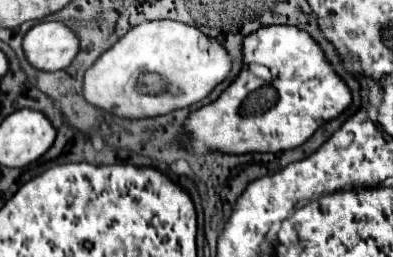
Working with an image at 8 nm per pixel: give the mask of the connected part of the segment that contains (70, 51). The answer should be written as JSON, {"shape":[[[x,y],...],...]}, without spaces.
{"shape":[[[41,22],[23,36],[23,52],[33,68],[55,72],[71,64],[79,52],[79,40],[61,22]]]}

